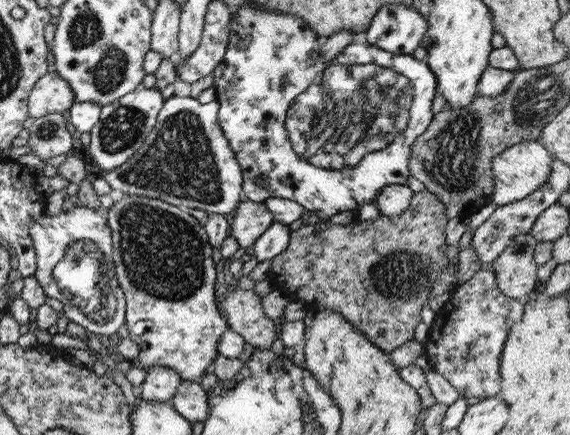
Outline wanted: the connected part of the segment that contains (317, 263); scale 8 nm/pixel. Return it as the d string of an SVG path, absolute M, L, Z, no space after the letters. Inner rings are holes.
M423 188L421 191L412 194L412 200L408 207L406 207L406 211L400 212L400 215L396 215L396 217L386 217L386 215L379 214L373 220L357 223L357 219L355 219L346 225L331 224L328 220L314 224L302 224L299 228L289 233L287 246L270 260L271 266L268 281L272 289L283 292L289 300L302 300L309 311L327 309L334 310L343 315L348 323L351 323L366 336L366 339L369 339L376 347L388 354L396 347L402 345L402 343L413 340L414 327L421 322L420 309L428 301L430 287L434 283L436 276L440 274L440 270L448 263L446 256L444 256L444 250L447 246L445 242L445 225L447 220L442 203L436 198L436 195Z

